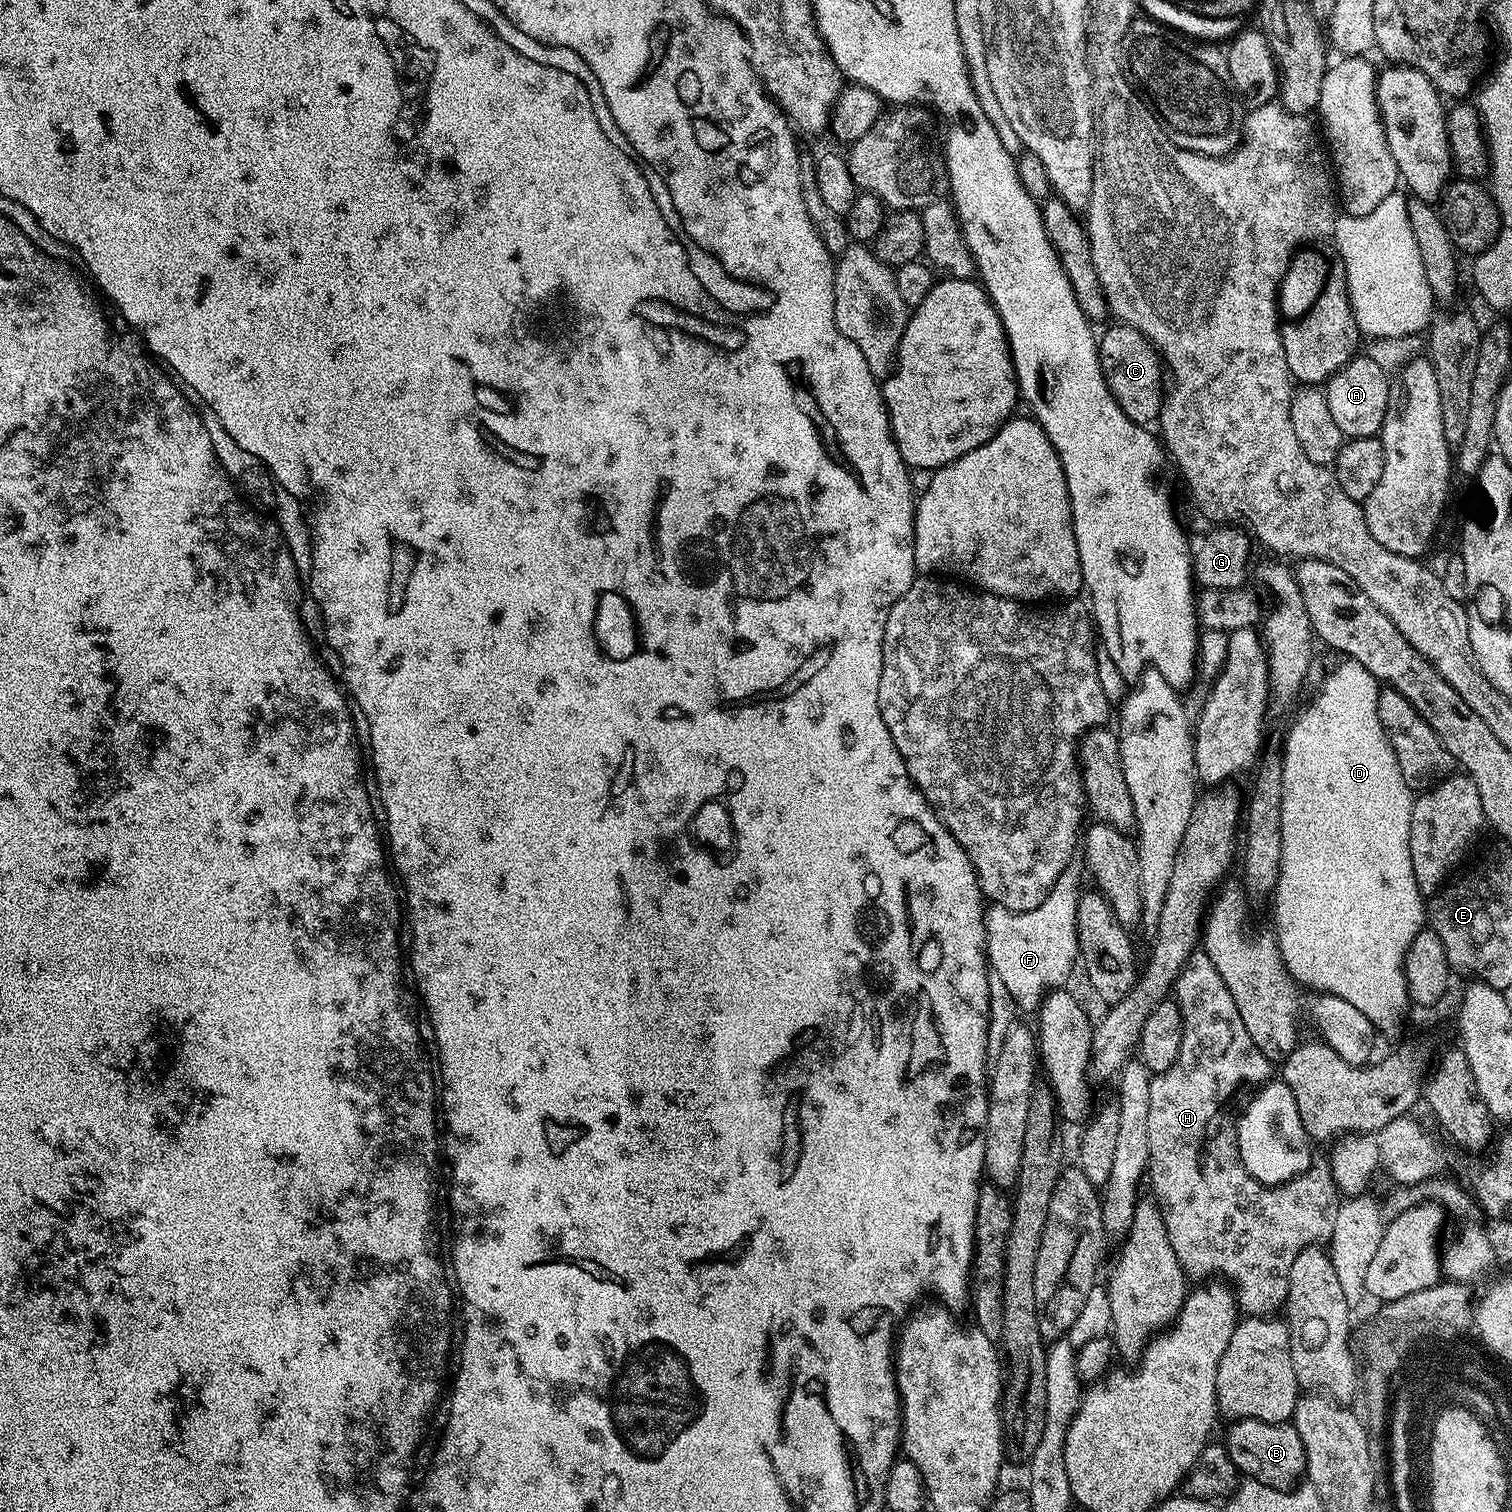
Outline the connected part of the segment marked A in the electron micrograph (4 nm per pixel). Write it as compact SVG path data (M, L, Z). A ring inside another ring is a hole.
M1357 354L1326 381L1323 393L1330 406L1330 414L1334 417L1334 426L1342 430L1344 437L1357 440L1374 436L1379 433L1386 418L1390 376L1367 354Z

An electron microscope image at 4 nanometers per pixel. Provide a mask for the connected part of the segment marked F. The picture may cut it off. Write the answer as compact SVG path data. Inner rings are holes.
M1077 852L1058 876L1058 882L1051 887L1050 894L1034 910L1016 912L993 903L985 909L985 955L989 967L1001 976L1017 1009L1023 1013L1035 1013L1051 989L1069 983L1067 980L1079 957L1077 906L1085 874L1083 855Z

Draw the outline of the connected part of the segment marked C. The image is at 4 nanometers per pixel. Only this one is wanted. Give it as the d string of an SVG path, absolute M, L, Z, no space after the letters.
M1119 322L1113 323L1113 325L1113 328L1106 329L1098 336L1102 374L1107 378L1110 390L1114 394L1118 406L1122 406L1126 418L1130 418L1130 422L1135 424L1151 425L1151 420L1153 423L1159 417L1160 407L1164 405L1166 395L1166 376L1162 371L1162 357L1156 351L1155 346L1138 329Z

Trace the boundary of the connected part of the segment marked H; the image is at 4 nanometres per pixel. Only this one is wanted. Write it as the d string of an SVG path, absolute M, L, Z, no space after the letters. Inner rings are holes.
M1202 950L1193 952L1192 957L1182 966L1182 970L1178 974L1174 985L1174 999L1176 1004L1182 1010L1184 1015L1184 1029L1182 1030L1182 1050L1178 1050L1178 1062L1174 1062L1174 1066L1170 1066L1170 1070L1165 1072L1155 1073L1150 1082L1150 1158L1148 1159L1148 1171L1146 1173L1147 1179L1152 1179L1152 1192L1151 1195L1154 1197L1154 1202L1159 1206L1160 1213L1162 1214L1162 1222L1166 1226L1166 1234L1170 1238L1170 1246L1174 1246L1174 1254L1178 1254L1178 1262L1182 1266L1185 1277L1192 1282L1204 1282L1209 1278L1223 1278L1231 1287L1234 1289L1236 1294L1236 1302L1241 1313L1247 1314L1248 1316L1272 1316L1273 1314L1285 1307L1288 1298L1288 1279L1290 1278L1290 1266L1294 1266L1294 1258L1298 1258L1298 1254L1302 1254L1302 1250L1313 1246L1324 1246L1329 1243L1334 1234L1334 1221L1338 1219L1338 1210L1342 1203L1342 1193L1337 1188L1334 1178L1332 1177L1332 1169L1328 1167L1327 1163L1324 1162L1313 1162L1304 1173L1300 1176L1294 1177L1292 1180L1286 1181L1284 1184L1261 1184L1254 1177L1252 1177L1247 1170L1244 1168L1243 1163L1240 1161L1239 1146L1236 1144L1236 1125L1234 1123L1234 1112L1232 1114L1232 1104L1228 1099L1235 1094L1240 1088L1240 1083L1245 1080L1248 1084L1254 1084L1253 1086L1259 1085L1261 1082L1267 1082L1273 1079L1274 1068L1273 1061L1266 1058L1266 1054L1262 1054L1262 1050L1258 1050L1258 1046L1254 1046L1254 1038L1250 1038L1250 1033L1246 1030L1246 1025L1242 1023L1242 1014L1238 1014L1238 1006L1234 1006L1234 998L1230 998L1230 990L1226 990L1226 982L1222 982L1222 974L1218 974L1218 970L1214 970L1214 962L1210 962L1210 958Z

